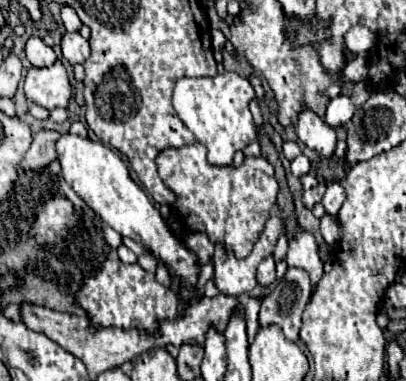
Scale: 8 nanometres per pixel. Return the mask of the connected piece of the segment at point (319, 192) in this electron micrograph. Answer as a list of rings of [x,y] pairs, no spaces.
[[[318,184],[318,186],[310,188],[310,190],[306,190],[306,192],[304,192],[304,196],[302,196],[302,200],[304,200],[304,206],[312,210],[312,206],[314,206],[316,202],[320,202],[320,200],[322,200],[324,192],[326,192],[326,184]]]

